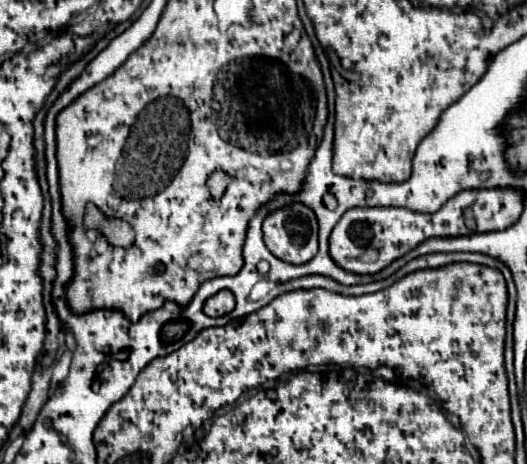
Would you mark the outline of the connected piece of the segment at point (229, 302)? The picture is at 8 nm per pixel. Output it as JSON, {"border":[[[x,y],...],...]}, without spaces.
{"border":[[[223,290],[223,292],[217,292],[215,296],[211,296],[207,302],[205,302],[205,308],[203,312],[211,318],[219,318],[219,316],[225,316],[229,314],[231,310],[235,308],[235,298],[231,292]]]}

